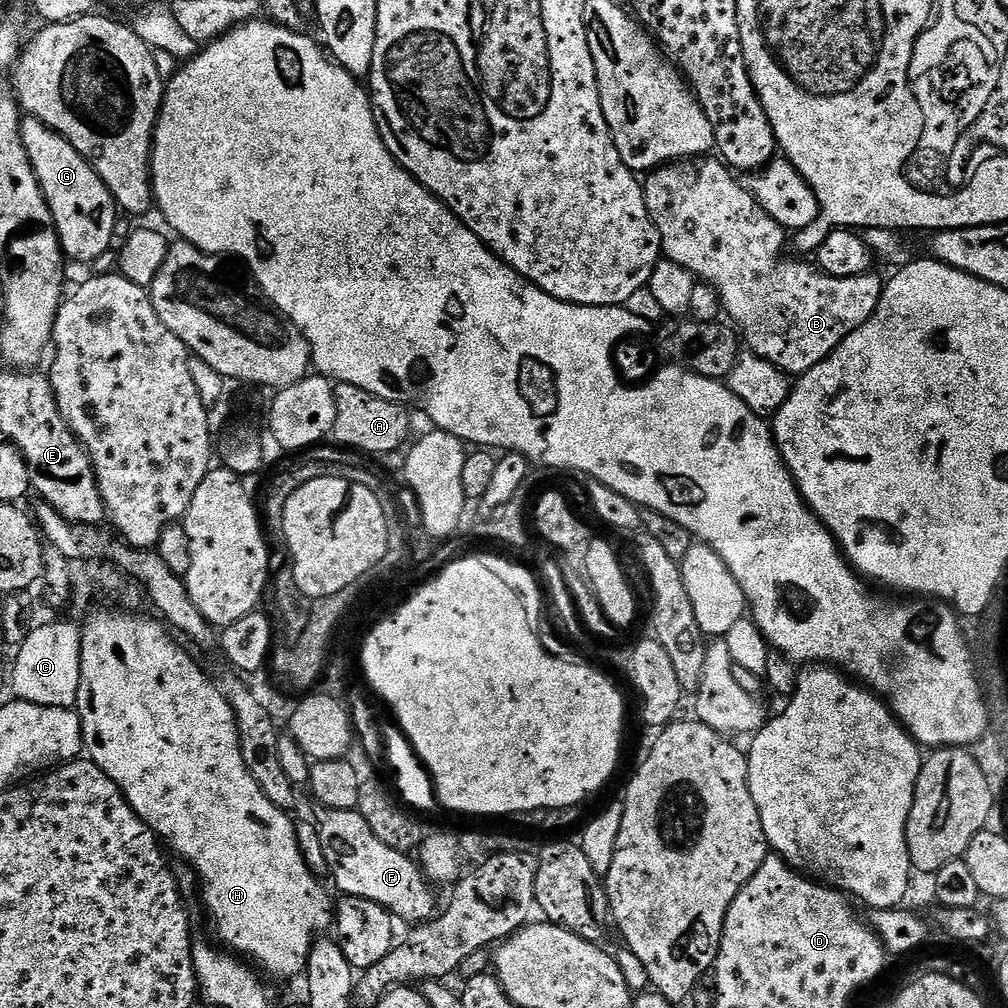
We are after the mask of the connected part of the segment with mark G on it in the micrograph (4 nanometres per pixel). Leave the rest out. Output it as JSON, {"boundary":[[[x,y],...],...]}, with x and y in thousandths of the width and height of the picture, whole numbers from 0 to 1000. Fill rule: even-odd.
{"boundary":[[[25,114],[22,118],[22,141],[26,145],[26,153],[30,153],[42,192],[50,204],[64,255],[68,259],[90,260],[108,250],[112,245],[111,237],[115,234],[115,197],[101,177],[97,177],[89,161],[81,157],[81,153],[77,153],[77,149],[62,137],[62,133],[33,115]]]}

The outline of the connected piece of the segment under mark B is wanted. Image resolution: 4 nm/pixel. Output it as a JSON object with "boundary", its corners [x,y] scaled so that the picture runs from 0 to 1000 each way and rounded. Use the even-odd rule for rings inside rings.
{"boundary":[[[706,153],[668,159],[650,169],[644,170],[641,178],[638,180],[643,211],[655,233],[655,244],[658,253],[673,264],[685,268],[688,274],[693,276],[711,290],[717,313],[719,314],[722,313],[723,315],[721,314],[721,316],[732,326],[741,348],[755,353],[760,359],[766,360],[769,364],[781,370],[783,374],[793,375],[798,370],[808,367],[808,363],[812,363],[812,359],[819,356],[836,337],[843,331],[847,331],[847,327],[851,327],[851,323],[855,323],[855,319],[859,319],[863,315],[863,312],[867,312],[867,308],[873,299],[873,294],[877,291],[878,279],[876,277],[872,278],[871,275],[867,274],[868,272],[849,275],[825,275],[818,270],[814,270],[809,261],[797,262],[794,258],[778,258],[778,242],[780,246],[779,227],[775,226],[772,220],[768,220],[768,216],[764,216],[764,212],[760,212],[760,208],[756,208],[754,201],[746,195],[745,189],[739,184],[737,187],[729,177],[731,178],[727,168],[723,167],[717,158],[711,157]]]}

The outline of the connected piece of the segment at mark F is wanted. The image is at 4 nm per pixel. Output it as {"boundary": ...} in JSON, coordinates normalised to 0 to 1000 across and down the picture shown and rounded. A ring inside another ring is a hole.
{"boundary":[[[321,804],[316,808],[317,845],[329,864],[330,875],[338,881],[337,885],[342,890],[366,892],[381,900],[397,915],[424,915],[434,908],[430,878],[420,860],[406,846],[387,843],[383,835],[375,835],[371,823],[363,819],[363,812],[359,812],[356,804]],[[345,853],[361,853],[361,857],[348,857]]]}

